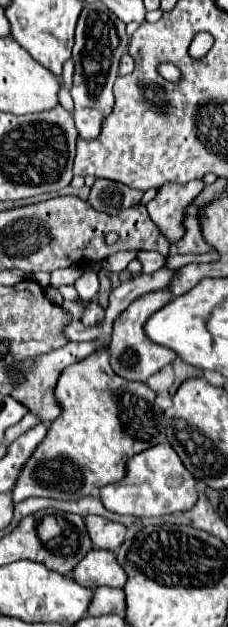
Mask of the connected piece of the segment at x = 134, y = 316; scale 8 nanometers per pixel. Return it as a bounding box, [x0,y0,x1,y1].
[109,290,177,382]

